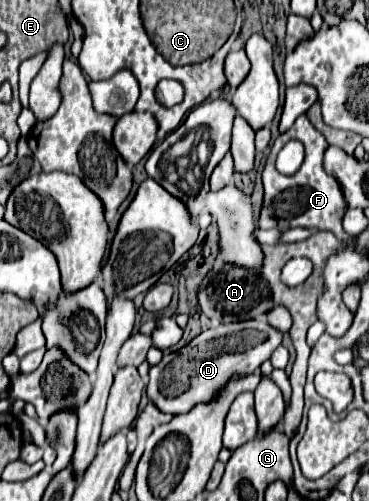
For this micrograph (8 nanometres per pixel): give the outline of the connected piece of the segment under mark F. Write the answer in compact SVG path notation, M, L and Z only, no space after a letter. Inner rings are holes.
M300 116L294 126L280 134L274 144L270 146L270 154L266 158L266 166L262 170L262 184L264 184L264 202L258 218L260 228L278 228L278 230L288 230L288 228L316 228L316 230L330 230L336 232L338 240L346 244L350 236L342 228L342 216L346 212L346 202L340 192L340 186L332 176L328 176L322 168L322 156L324 148L328 148L328 142L324 136L310 124L306 116ZM288 140L300 140L306 150L306 158L300 166L300 170L294 176L284 176L276 170L274 160L278 150L288 142Z

